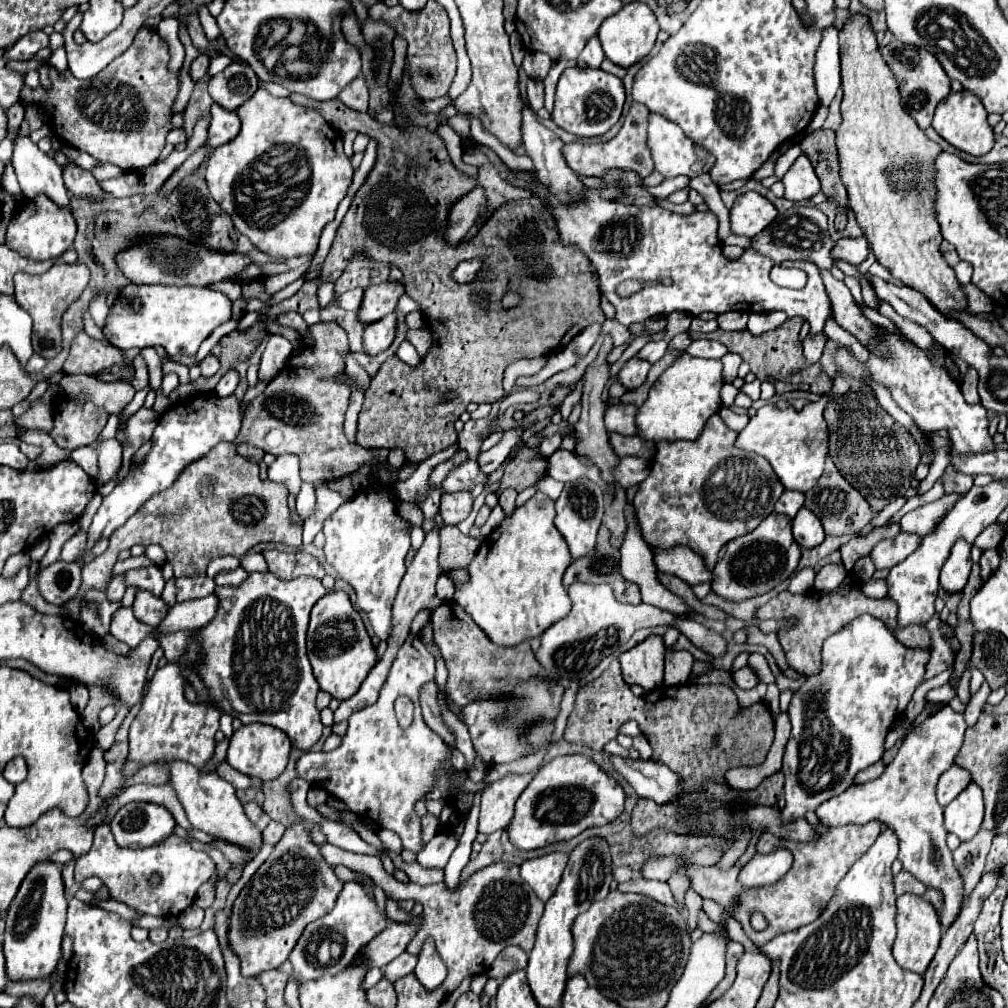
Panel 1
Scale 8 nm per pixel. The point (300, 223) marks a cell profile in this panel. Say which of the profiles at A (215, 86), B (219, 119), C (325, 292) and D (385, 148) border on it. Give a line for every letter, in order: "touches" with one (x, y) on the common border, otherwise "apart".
A: touches (247, 99)
B: touches (235, 135)
C: apart
D: touches (318, 113)

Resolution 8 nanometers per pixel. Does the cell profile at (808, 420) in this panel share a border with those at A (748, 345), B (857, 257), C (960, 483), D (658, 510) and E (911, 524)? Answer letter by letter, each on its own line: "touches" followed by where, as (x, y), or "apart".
A: touches (831, 387)
B: apart
C: apart
D: touches (762, 457)
E: apart

